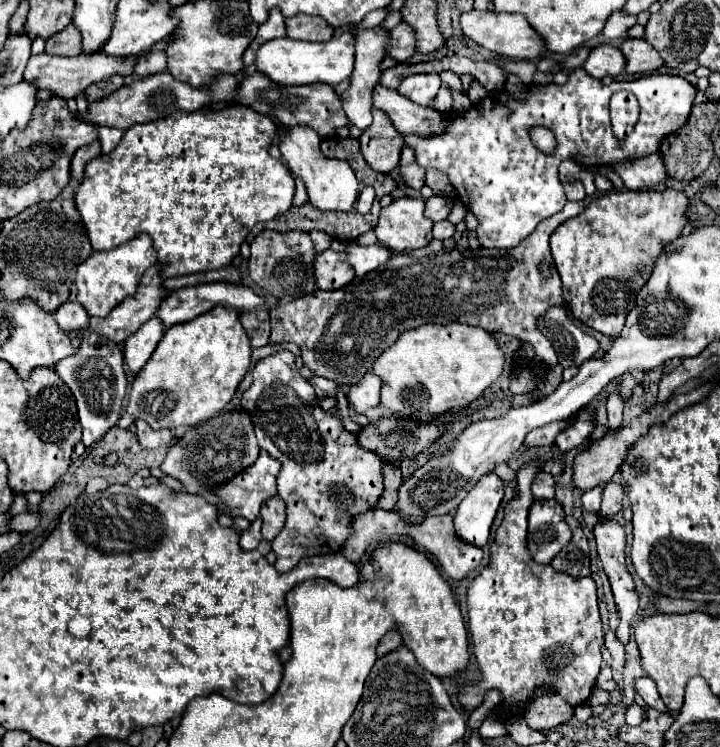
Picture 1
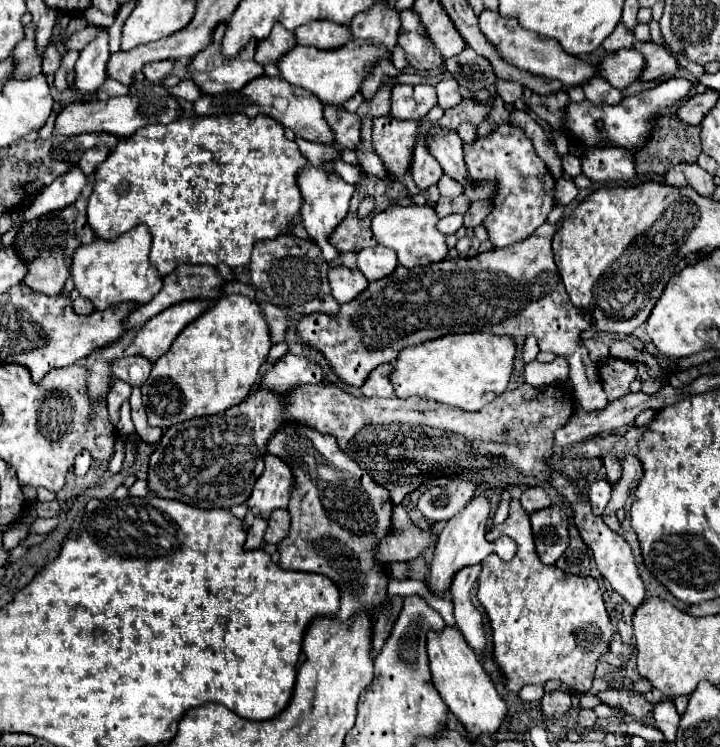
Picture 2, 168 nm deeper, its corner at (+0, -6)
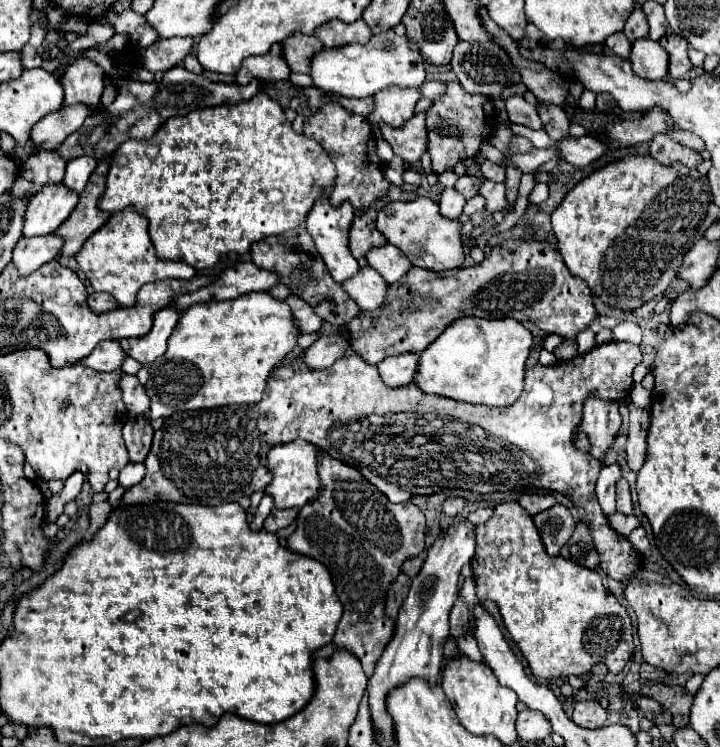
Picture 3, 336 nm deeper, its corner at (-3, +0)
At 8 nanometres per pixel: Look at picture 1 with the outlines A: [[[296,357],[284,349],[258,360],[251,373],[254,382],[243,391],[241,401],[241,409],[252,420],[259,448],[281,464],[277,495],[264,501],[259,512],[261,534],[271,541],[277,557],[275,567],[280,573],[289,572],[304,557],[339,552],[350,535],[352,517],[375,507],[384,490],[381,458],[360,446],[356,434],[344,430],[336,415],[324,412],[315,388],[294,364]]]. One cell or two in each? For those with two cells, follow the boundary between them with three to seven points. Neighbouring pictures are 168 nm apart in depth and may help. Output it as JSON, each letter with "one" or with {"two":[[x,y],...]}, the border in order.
{"A":{"two":[[276,495],[284,502],[286,515],[283,526],[271,541]]}}

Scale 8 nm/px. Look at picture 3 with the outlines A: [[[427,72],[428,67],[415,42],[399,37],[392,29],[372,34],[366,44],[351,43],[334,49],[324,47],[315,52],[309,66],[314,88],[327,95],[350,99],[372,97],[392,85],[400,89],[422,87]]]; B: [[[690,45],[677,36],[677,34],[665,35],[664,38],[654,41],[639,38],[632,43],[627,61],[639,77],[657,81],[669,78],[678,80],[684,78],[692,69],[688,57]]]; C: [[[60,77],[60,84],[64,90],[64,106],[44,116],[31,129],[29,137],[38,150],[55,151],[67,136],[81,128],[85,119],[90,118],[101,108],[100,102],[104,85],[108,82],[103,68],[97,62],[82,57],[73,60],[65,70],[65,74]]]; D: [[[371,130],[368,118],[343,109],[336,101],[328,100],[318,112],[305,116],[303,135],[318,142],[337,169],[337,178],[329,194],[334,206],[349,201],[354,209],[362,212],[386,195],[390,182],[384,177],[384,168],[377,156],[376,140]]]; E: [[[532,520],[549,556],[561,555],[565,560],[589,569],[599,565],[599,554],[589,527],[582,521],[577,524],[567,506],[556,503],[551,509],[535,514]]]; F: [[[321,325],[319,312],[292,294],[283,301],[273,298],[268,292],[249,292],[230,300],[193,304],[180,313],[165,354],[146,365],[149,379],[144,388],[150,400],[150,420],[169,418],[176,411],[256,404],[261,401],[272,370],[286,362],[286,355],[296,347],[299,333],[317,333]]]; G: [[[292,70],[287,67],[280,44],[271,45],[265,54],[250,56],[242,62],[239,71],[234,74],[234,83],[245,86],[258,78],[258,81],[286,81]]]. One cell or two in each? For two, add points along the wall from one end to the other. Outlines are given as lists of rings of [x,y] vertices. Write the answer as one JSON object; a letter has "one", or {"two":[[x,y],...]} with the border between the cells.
{"A":"one","B":{"two":[[658,40],[658,43],[668,55],[668,77]]},"C":{"two":[[64,105],[86,104],[88,106],[100,107]]},"D":"one","E":{"two":[[576,523],[572,534],[560,548],[560,554]]},"F":{"two":[[285,301],[290,309],[293,324],[299,332]]},"G":"one"}

